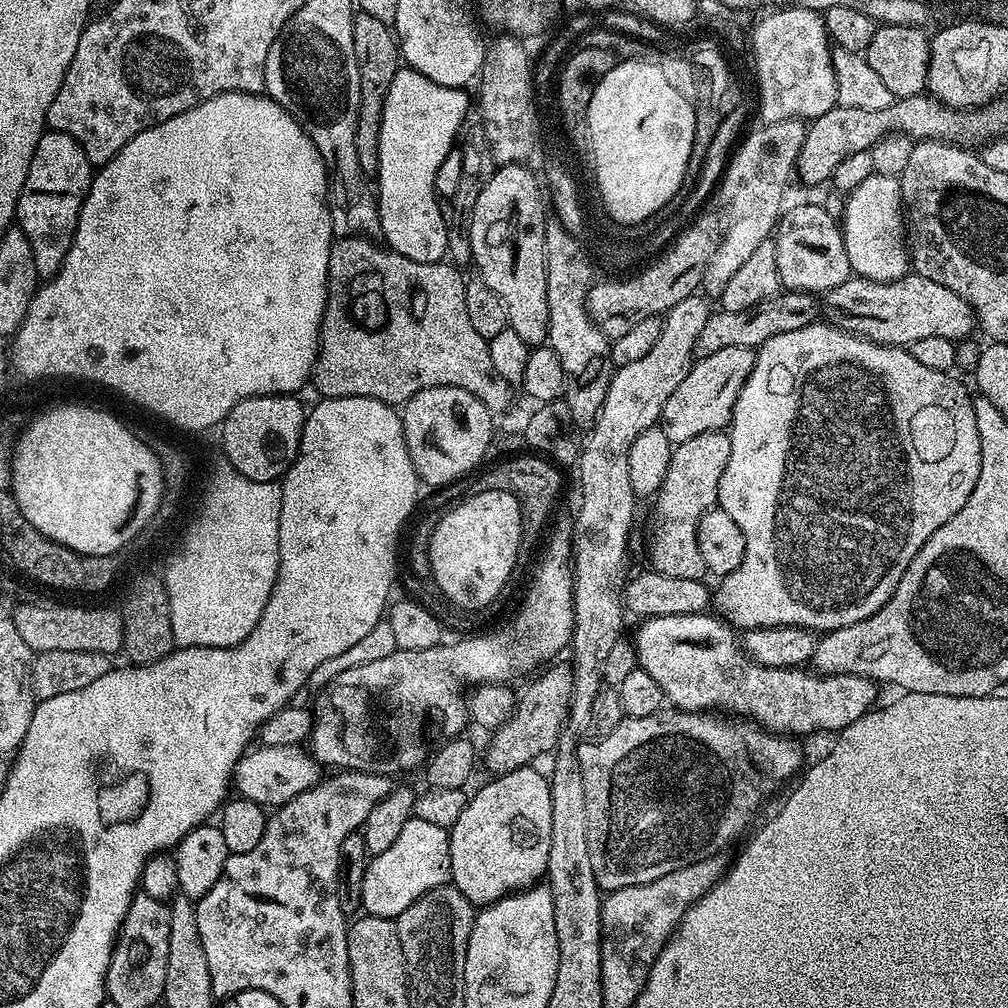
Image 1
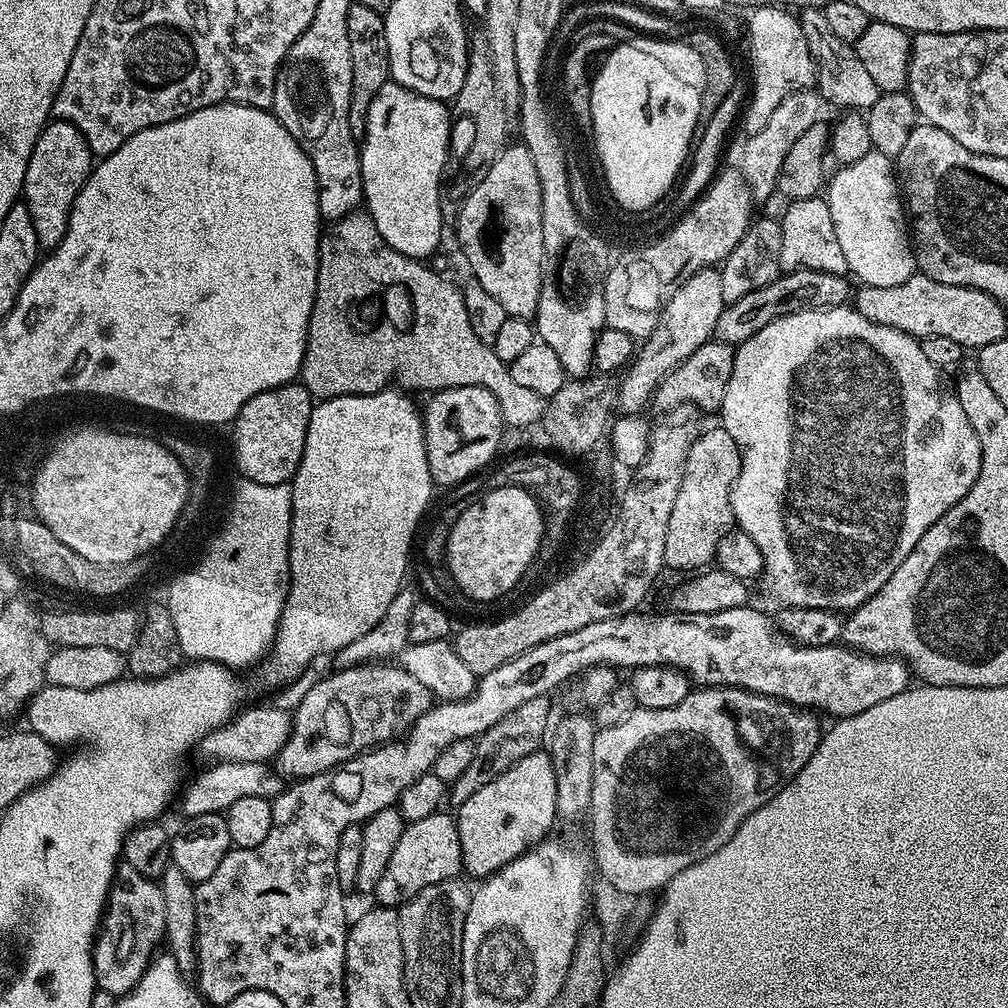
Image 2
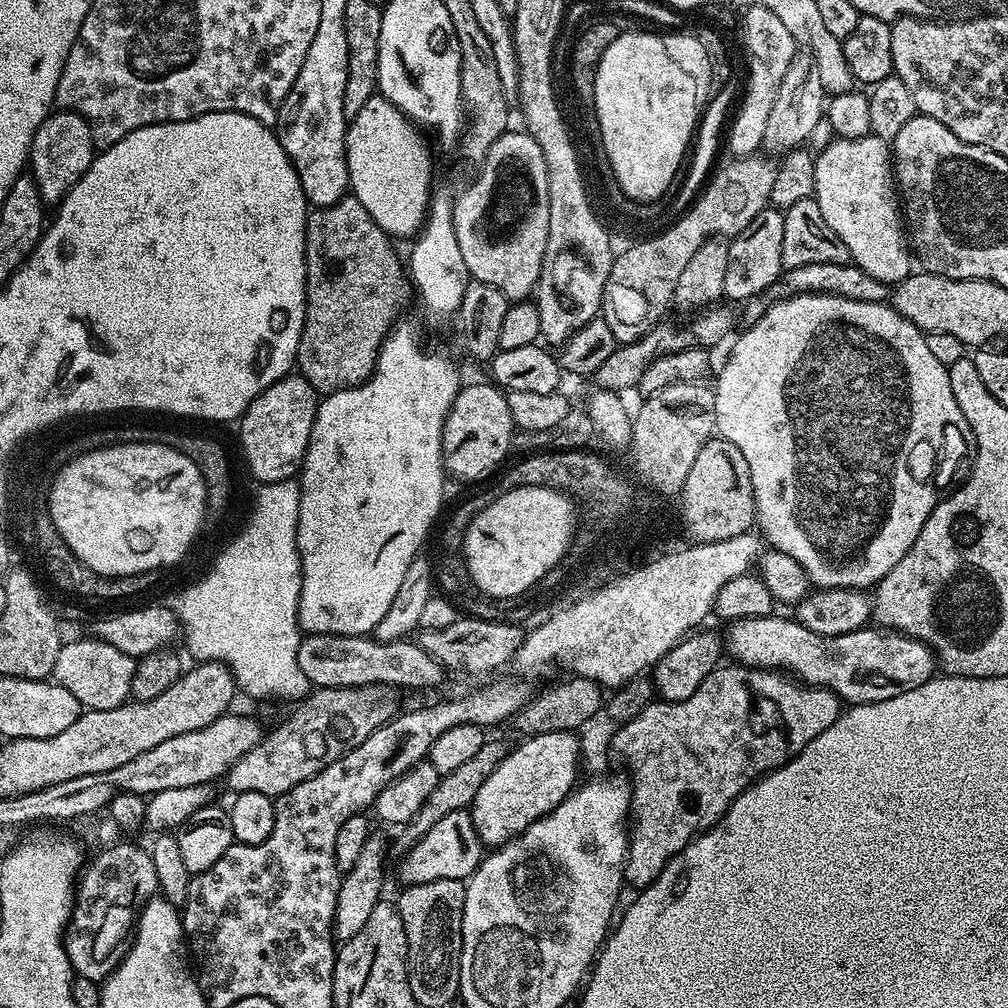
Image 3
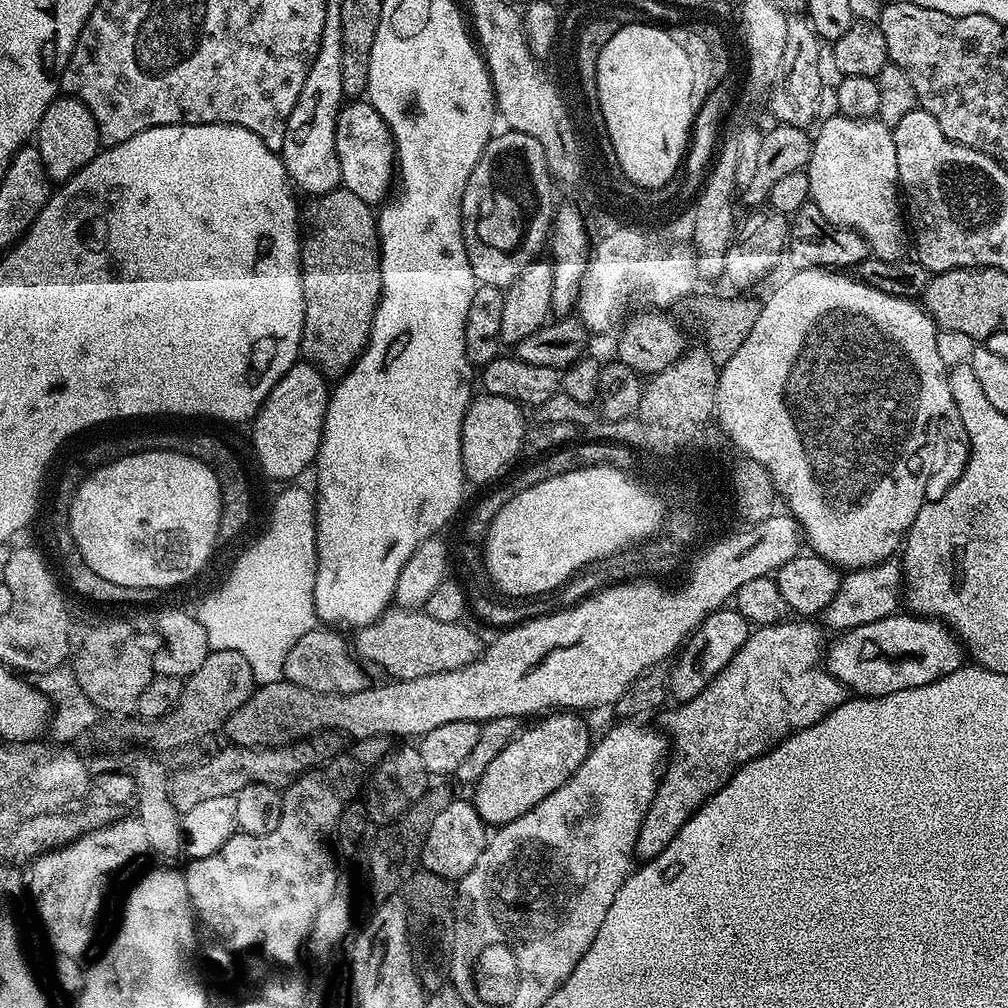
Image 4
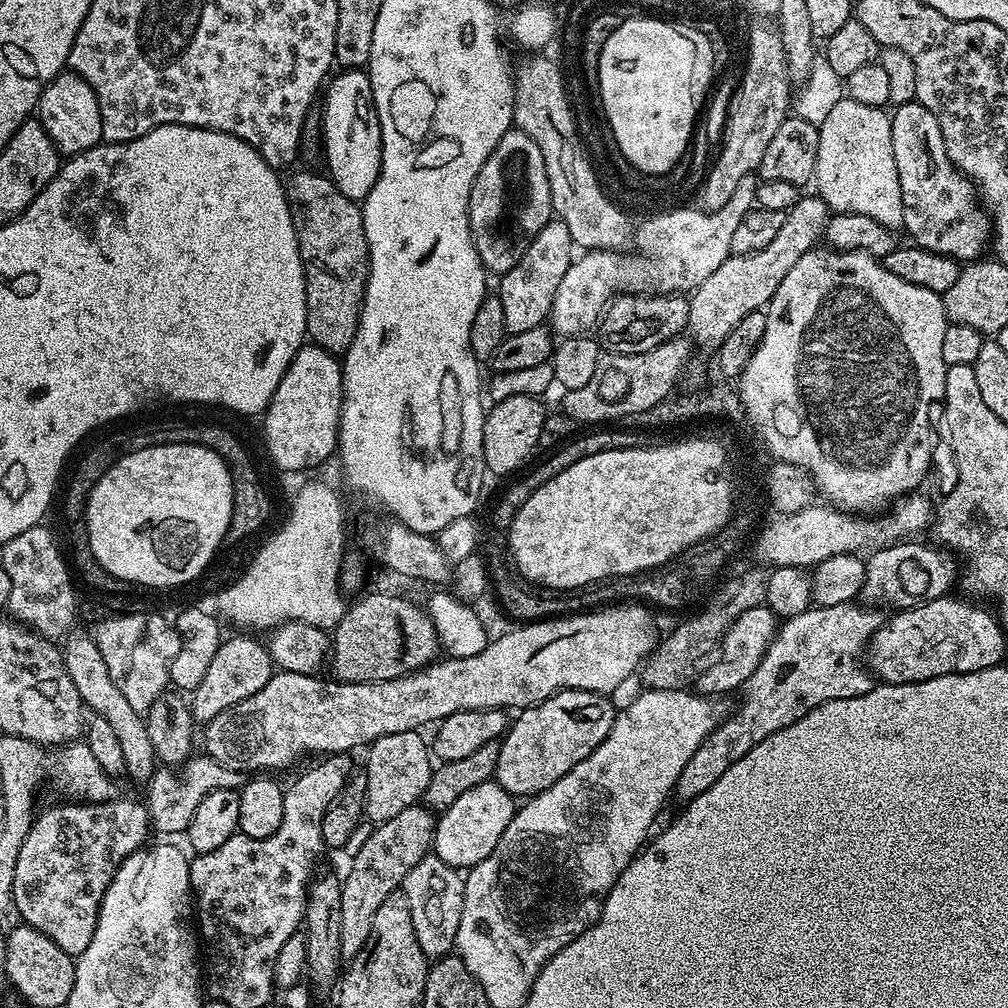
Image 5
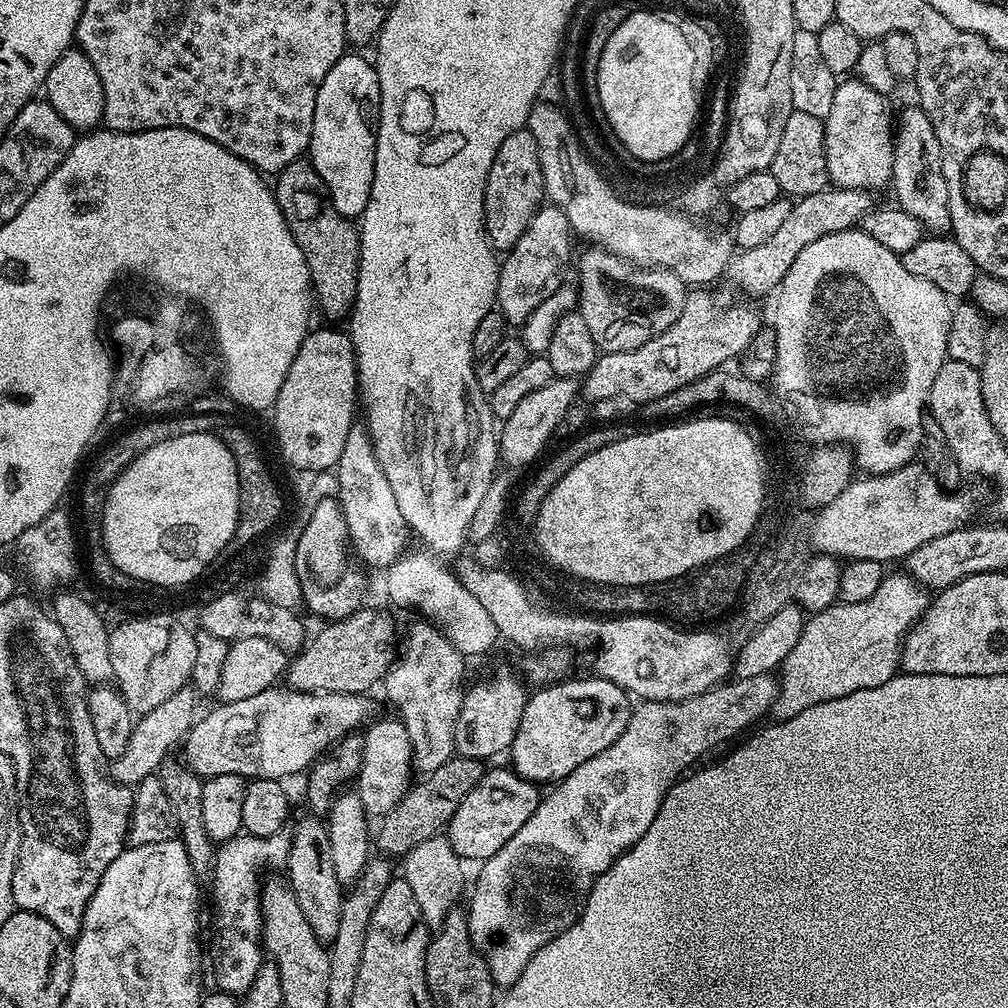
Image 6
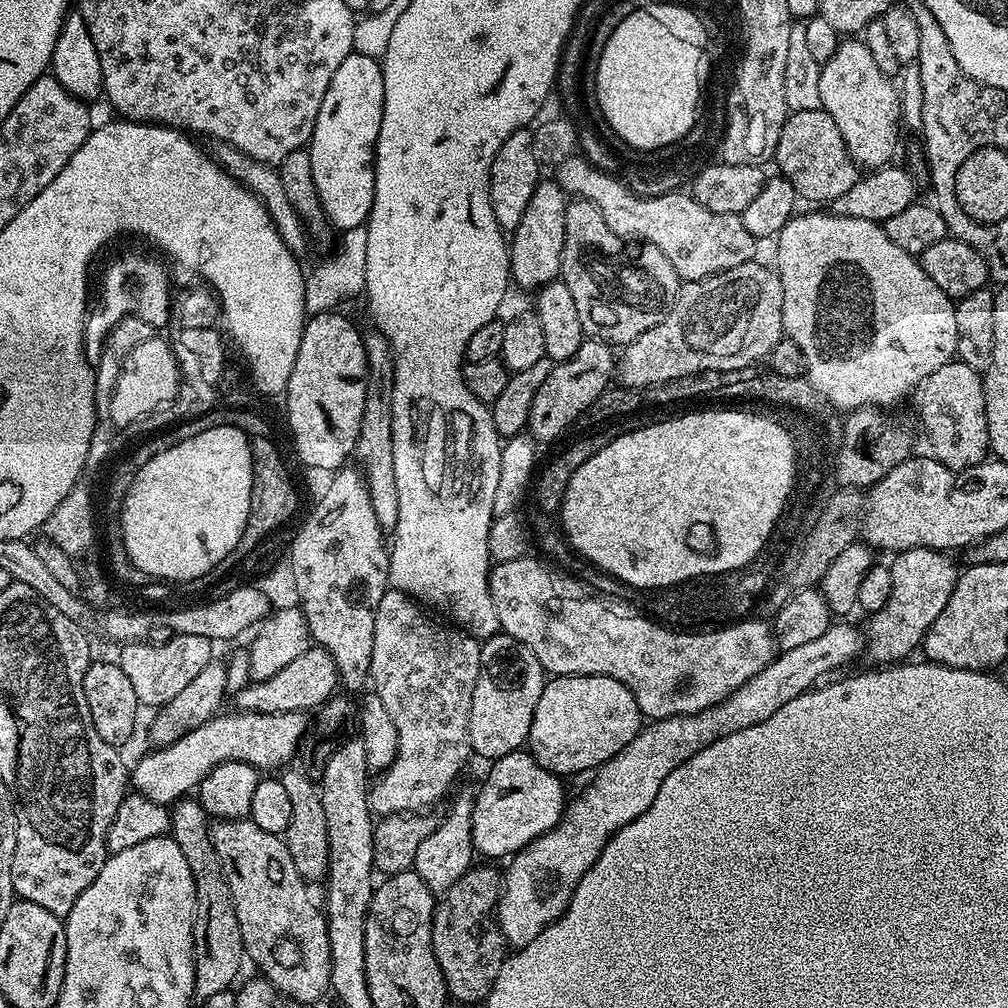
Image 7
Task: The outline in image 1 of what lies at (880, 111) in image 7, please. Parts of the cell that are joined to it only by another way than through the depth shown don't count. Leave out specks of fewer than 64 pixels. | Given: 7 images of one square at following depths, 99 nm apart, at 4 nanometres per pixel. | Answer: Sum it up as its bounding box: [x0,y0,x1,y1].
[842,173,910,281]

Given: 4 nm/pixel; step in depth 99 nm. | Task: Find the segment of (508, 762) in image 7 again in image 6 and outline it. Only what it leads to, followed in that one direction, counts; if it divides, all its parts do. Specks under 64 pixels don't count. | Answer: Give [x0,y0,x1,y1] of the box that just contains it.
[446,767,542,862]

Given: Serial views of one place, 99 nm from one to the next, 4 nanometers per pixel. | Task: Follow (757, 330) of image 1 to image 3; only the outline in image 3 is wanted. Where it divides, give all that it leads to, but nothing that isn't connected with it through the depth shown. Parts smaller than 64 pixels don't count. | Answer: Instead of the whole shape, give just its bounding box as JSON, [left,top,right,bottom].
[743,262,890,325]

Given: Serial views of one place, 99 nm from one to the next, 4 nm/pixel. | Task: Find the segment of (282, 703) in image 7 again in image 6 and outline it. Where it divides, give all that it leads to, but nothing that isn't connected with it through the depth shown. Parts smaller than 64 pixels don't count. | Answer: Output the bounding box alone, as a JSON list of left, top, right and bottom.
[286,606,398,692]

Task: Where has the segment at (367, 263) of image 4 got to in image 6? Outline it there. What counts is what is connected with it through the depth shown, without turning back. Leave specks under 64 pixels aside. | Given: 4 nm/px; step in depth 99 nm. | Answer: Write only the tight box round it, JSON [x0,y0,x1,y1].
[274,159,360,317]

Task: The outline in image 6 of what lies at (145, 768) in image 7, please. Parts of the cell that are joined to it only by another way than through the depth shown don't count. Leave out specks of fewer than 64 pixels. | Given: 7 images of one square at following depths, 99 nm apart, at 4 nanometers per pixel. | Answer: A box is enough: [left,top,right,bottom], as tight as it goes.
[182,686,374,781]

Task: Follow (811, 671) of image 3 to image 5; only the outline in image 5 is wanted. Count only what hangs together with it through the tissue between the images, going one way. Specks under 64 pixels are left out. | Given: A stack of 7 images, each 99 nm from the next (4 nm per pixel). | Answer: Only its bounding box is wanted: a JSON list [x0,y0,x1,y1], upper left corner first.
[866,594,1005,684]

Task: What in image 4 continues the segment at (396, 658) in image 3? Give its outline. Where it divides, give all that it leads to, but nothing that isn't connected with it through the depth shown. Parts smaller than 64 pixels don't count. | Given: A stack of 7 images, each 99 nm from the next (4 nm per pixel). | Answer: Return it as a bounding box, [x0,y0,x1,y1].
[284,626,369,694]

